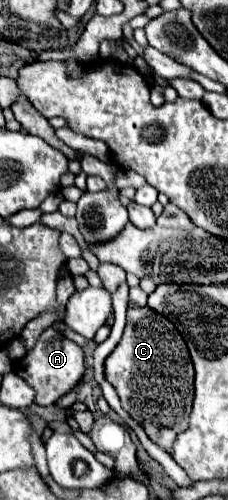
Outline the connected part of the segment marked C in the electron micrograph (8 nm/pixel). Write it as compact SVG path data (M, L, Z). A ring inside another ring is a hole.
M129 307L127 309L127 325L121 341L105 359L105 379L113 385L121 399L121 407L131 415L131 419L143 427L147 437L171 453L171 447L179 433L189 427L189 413L193 403L193 363L187 351L187 345L179 331L173 327L169 319L159 313L153 313L149 307Z

